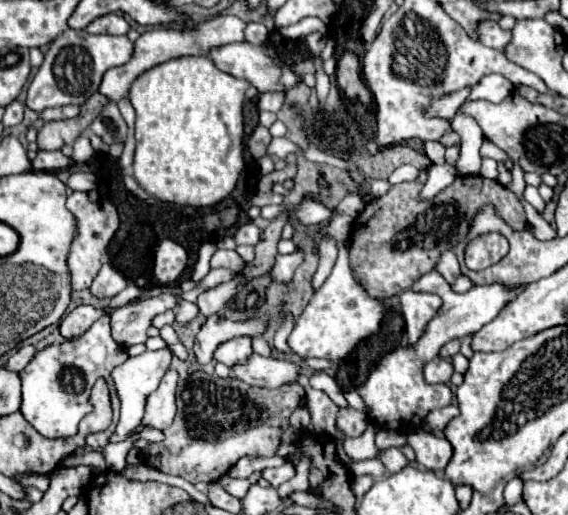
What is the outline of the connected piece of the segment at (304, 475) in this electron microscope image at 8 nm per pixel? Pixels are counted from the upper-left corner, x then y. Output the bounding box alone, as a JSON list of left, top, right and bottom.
[279,457,309,499]

